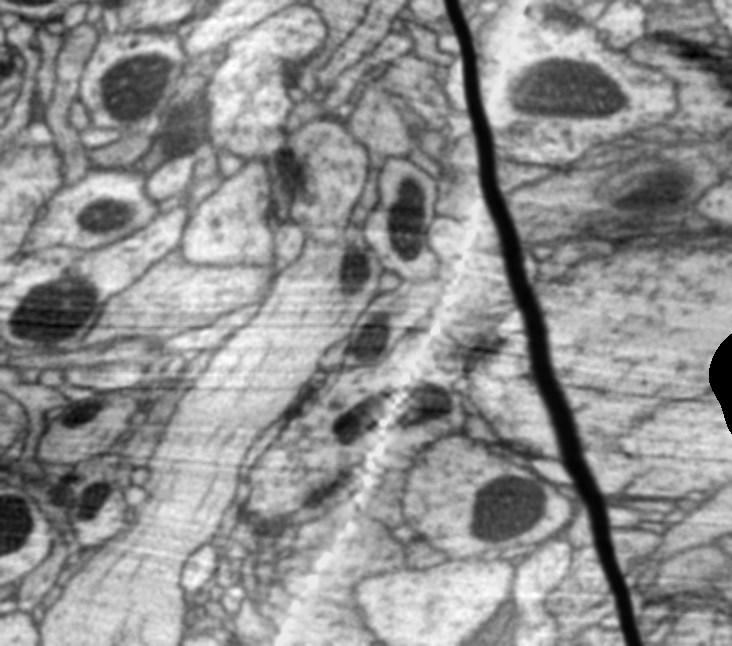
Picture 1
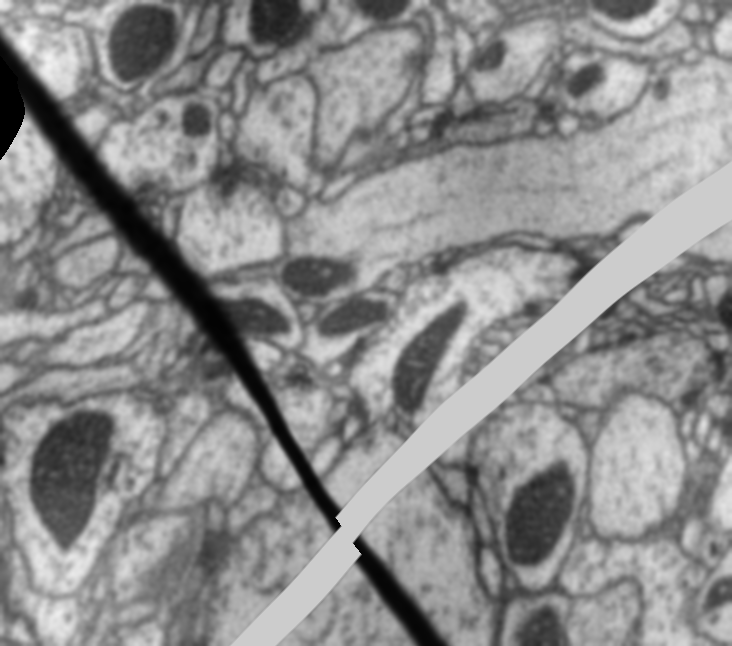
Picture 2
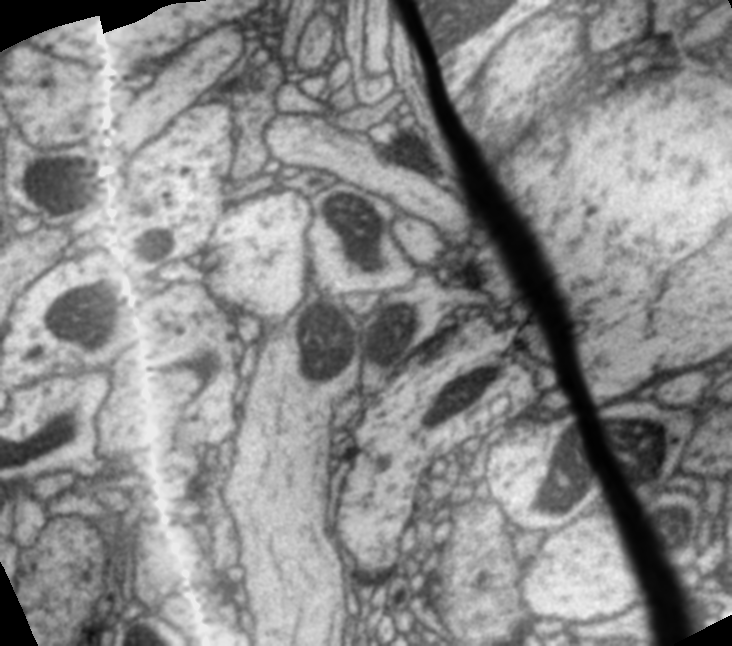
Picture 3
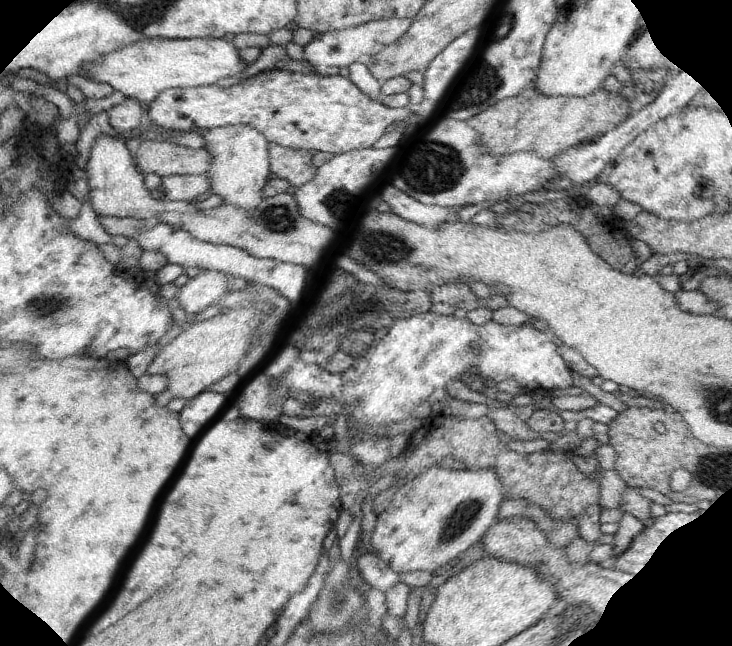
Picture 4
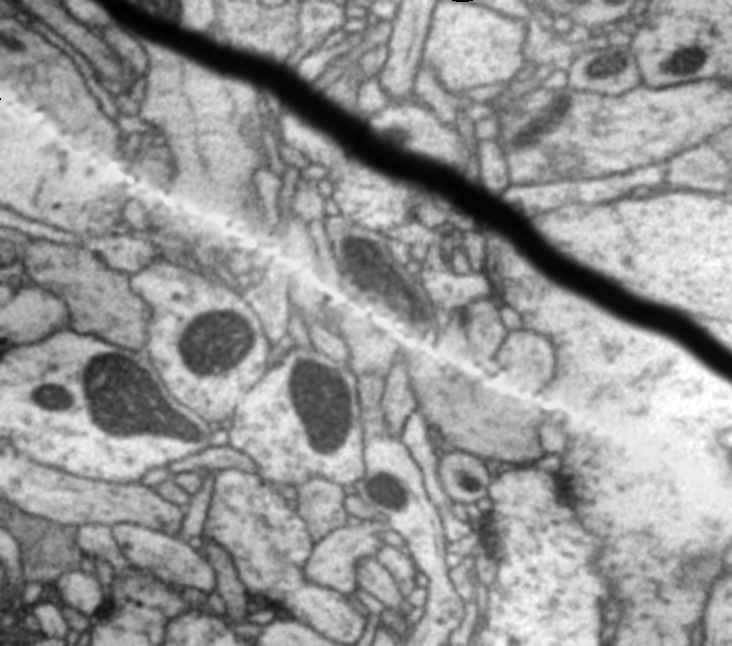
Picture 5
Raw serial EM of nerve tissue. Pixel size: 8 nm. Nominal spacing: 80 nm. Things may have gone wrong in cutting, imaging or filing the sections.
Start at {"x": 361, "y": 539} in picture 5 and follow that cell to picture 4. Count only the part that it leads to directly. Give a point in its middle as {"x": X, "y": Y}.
{"x": 240, "y": 147}

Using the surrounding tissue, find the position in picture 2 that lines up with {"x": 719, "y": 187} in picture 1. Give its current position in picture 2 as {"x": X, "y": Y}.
{"x": 137, "y": 636}

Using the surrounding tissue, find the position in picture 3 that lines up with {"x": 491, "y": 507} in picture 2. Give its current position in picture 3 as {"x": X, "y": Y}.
{"x": 561, "y": 407}

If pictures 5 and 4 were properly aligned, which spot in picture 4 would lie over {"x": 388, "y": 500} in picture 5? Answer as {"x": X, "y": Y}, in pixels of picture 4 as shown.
{"x": 255, "y": 216}

